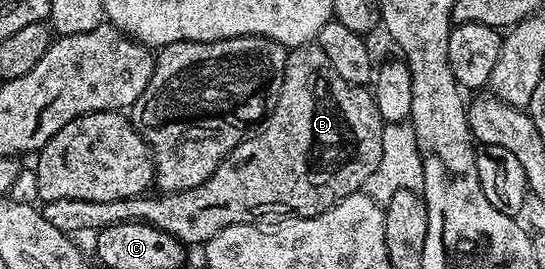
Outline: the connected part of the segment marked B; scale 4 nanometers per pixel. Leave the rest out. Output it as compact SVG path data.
M316 42L304 44L302 48L292 49L285 57L285 77L281 83L281 89L277 91L277 98L271 105L271 111L266 115L263 121L265 129L262 132L246 135L240 144L236 144L232 150L223 158L223 162L219 162L219 166L215 170L215 174L211 174L211 178L207 178L207 182L203 182L194 188L188 188L182 192L167 192L164 194L146 194L143 196L132 196L126 200L116 200L115 202L83 202L83 198L59 198L58 200L44 201L41 213L43 218L47 218L47 222L51 222L51 226L55 226L55 230L66 234L74 234L73 232L90 232L96 234L107 226L115 226L119 222L143 222L150 224L156 228L161 228L167 234L171 234L182 244L186 246L203 246L211 238L215 238L215 234L219 234L219 230L223 230L227 226L239 226L240 224L256 224L264 221L266 218L292 218L294 216L318 216L321 212L337 203L343 196L349 196L352 192L359 192L364 189L367 178L371 178L371 174L375 174L375 166L379 166L379 158L383 158L383 130L386 122L381 119L380 112L377 109L374 100L374 93L368 87L358 86L356 84L348 84L343 82L343 78L339 78L339 73L335 70L335 66L331 66L331 62L327 62L327 54L323 54L323 50Z

